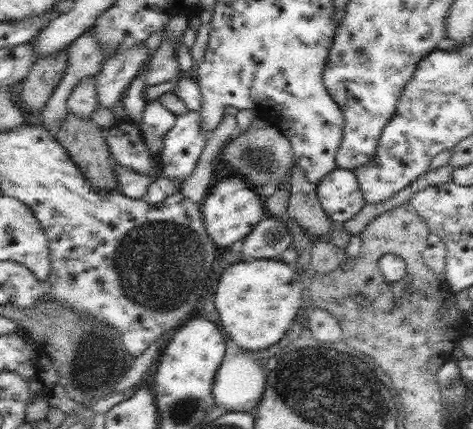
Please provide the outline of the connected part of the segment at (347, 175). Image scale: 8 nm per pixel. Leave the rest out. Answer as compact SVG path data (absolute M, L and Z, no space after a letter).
M336 167L325 176L317 184L316 195L327 216L341 224L352 219L365 204L355 174L344 168Z

